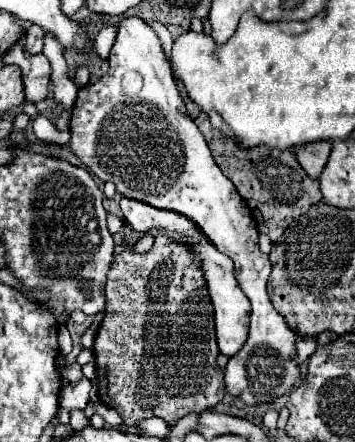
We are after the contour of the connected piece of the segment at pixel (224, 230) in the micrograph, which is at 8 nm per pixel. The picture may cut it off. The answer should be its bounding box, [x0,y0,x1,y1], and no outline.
[69,17,301,405]

